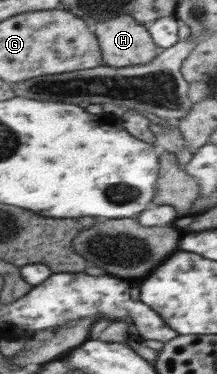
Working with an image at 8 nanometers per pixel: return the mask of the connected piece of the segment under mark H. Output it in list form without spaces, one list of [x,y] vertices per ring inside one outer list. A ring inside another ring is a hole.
[[[119,16],[108,22],[101,22],[95,26],[105,64],[115,68],[125,68],[147,62],[157,54],[155,45],[147,32],[147,25],[135,21],[133,16]]]

